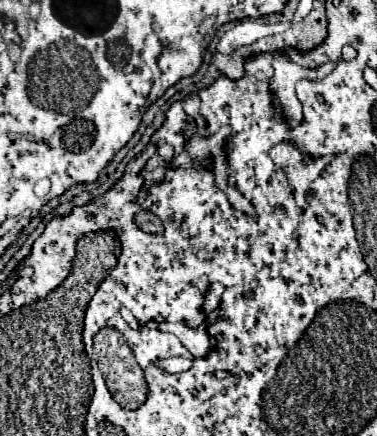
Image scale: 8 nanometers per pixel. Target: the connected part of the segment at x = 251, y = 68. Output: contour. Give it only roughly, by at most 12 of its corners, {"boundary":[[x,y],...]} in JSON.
{"boundary":[[259,54],[245,60],[245,76],[265,80],[271,88],[271,56]]}

